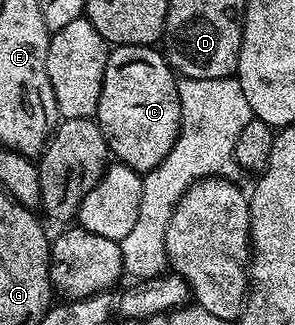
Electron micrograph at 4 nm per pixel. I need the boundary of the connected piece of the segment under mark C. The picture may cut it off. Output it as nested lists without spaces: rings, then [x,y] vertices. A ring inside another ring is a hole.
[[[113,46],[108,53],[102,93],[94,116],[99,123],[108,150],[127,167],[146,173],[170,153],[180,132],[178,79],[168,60],[155,46]]]

